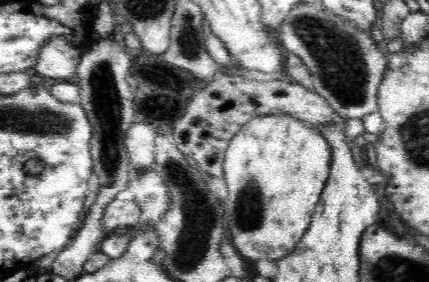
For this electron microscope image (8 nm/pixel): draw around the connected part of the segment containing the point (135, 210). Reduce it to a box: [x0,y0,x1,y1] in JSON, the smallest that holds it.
[102,191,142,236]

